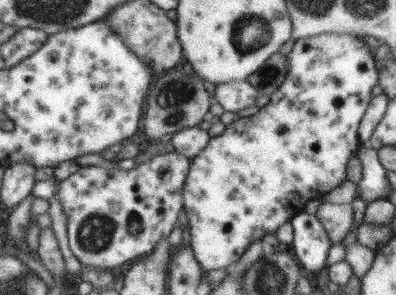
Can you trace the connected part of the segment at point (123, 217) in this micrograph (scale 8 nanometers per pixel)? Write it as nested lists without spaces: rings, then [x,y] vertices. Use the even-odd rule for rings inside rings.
[[[170,151],[164,155],[155,155],[152,160],[139,165],[136,169],[124,171],[117,168],[107,172],[100,167],[84,167],[61,182],[59,199],[62,209],[68,217],[68,244],[74,257],[80,261],[83,269],[112,270],[121,273],[130,261],[152,254],[160,239],[169,237],[177,227],[178,217],[184,205],[182,187],[189,174],[190,162],[184,155]],[[136,220],[140,229],[136,234],[129,231],[129,222]]]

